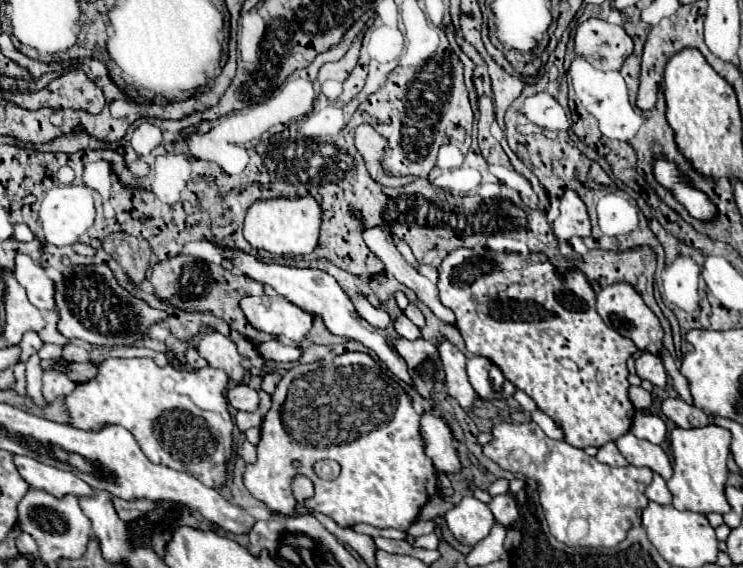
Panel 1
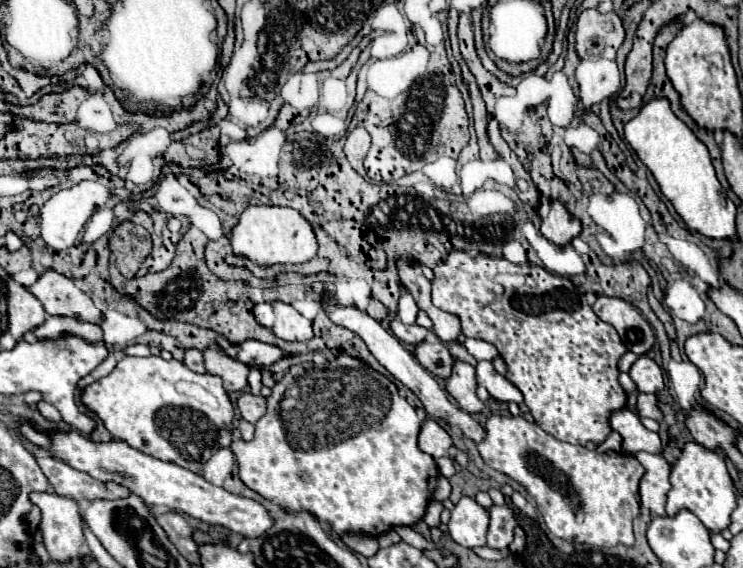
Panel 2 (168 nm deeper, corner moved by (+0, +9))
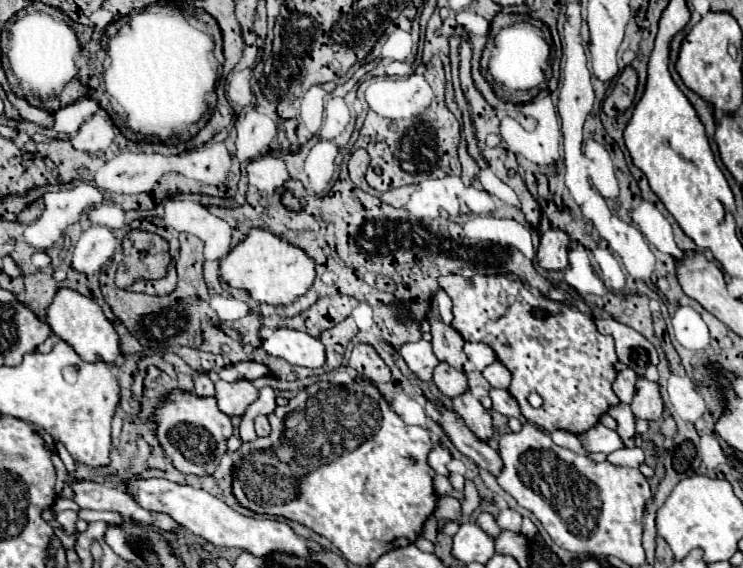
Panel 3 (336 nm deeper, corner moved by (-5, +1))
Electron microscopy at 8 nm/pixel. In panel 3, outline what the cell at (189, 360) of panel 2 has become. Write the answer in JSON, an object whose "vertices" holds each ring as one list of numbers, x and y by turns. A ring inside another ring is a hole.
{"vertices":[[194,373,194,393,198,397,212,397,214,395,214,383,206,373]]}

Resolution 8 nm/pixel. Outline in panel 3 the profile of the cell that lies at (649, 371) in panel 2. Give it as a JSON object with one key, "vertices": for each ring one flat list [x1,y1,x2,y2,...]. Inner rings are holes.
{"vertices":[[638,379,636,381,636,393,634,393,634,399,630,403,630,409,638,419,644,419,648,423,658,421,662,417,662,411,664,411,660,391,658,391,658,383]]}

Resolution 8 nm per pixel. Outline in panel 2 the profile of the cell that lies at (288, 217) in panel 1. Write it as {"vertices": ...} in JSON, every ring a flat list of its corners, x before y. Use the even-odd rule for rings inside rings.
{"vertices":[[251,205,239,217,239,223,233,227,231,247,235,255,249,257,261,265,283,263,297,265,309,261,317,253,317,239,311,223,291,207,275,207,275,205]]}

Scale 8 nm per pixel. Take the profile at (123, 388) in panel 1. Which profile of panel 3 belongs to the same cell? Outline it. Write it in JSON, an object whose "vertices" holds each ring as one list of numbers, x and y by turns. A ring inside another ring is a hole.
{"vertices":[[174,391,156,411,154,421,158,425,158,441,170,455,174,467,182,473,210,475,226,453,226,441,232,435,232,423,224,415,214,397,198,397,182,391]]}

